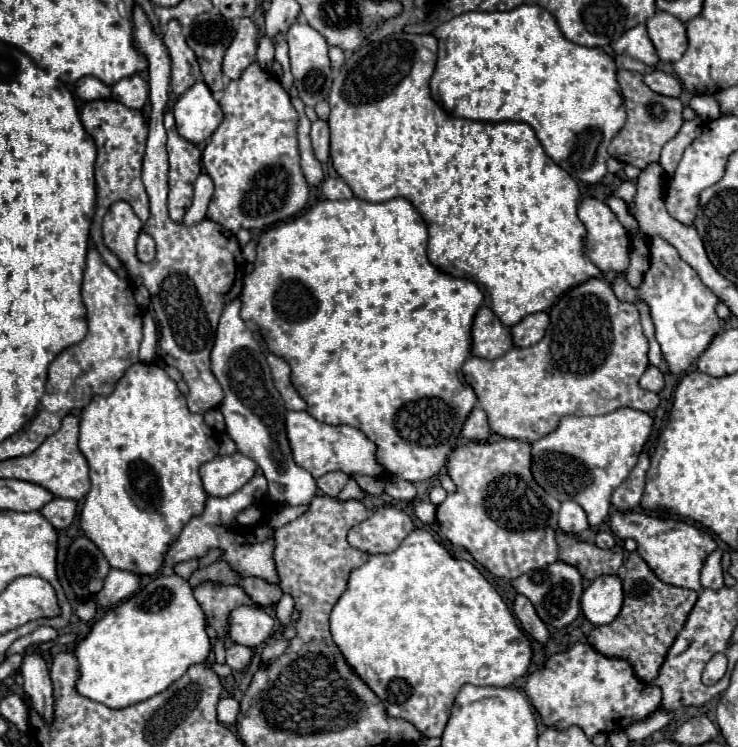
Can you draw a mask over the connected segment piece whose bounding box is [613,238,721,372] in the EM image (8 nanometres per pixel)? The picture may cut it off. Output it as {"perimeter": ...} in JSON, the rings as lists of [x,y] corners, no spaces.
{"perimeter":[[[651,238],[649,252],[651,262],[649,270],[645,272],[643,286],[631,288],[625,278],[615,278],[613,292],[619,300],[635,302],[635,298],[639,296],[649,304],[655,322],[655,338],[661,344],[661,352],[671,372],[683,372],[709,346],[711,338],[721,328],[721,320],[715,314],[715,304],[719,302],[719,298],[699,280],[697,272],[693,272],[693,268],[679,258],[677,250],[669,242]]]}

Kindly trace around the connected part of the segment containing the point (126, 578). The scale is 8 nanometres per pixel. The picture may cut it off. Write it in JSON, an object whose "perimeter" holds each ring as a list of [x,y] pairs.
{"perimeter":[[[111,570],[109,576],[105,578],[105,586],[103,590],[95,596],[95,602],[101,610],[109,610],[115,604],[123,602],[125,598],[133,596],[139,588],[141,578],[131,574],[131,572],[123,572],[123,570]]]}

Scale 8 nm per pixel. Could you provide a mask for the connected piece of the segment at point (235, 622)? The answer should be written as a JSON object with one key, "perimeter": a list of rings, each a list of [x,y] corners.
{"perimeter":[[[241,606],[231,612],[229,638],[237,644],[257,648],[275,632],[275,620],[261,608]]]}

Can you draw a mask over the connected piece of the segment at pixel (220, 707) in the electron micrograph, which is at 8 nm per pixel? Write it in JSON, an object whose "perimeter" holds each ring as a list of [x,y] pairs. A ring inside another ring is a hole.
{"perimeter":[[[221,698],[217,704],[217,718],[223,724],[233,724],[239,714],[239,702],[233,698]]]}

